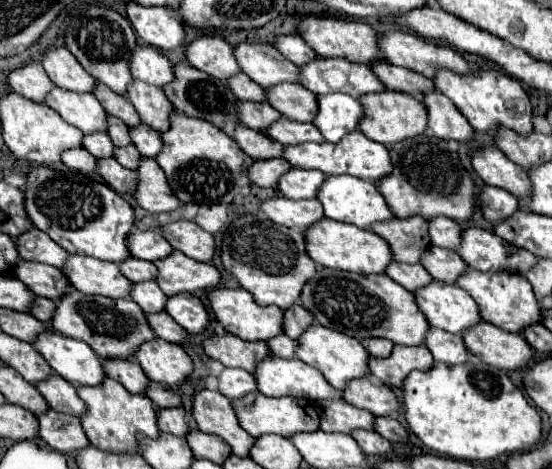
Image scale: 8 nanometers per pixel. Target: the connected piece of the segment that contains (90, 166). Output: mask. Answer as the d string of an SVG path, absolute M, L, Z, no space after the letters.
M85 148L79 150L67 150L67 154L63 154L63 164L75 172L83 172L83 174L95 174L97 172L97 158L87 152Z

